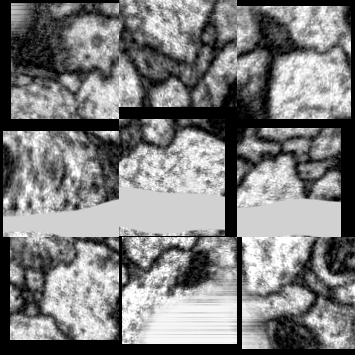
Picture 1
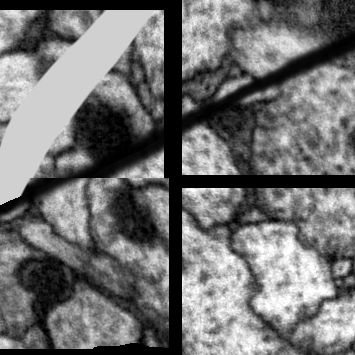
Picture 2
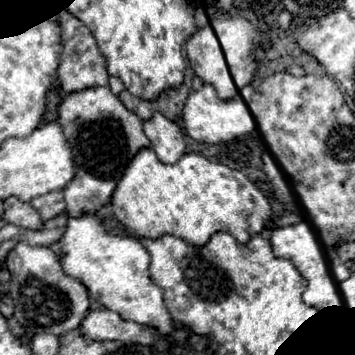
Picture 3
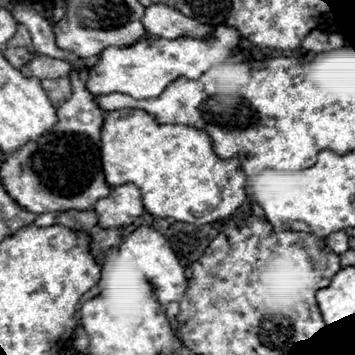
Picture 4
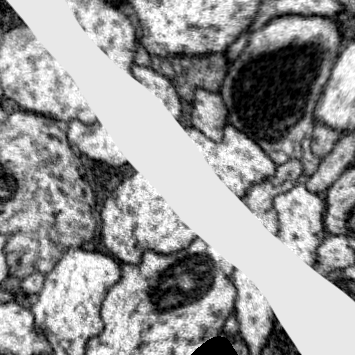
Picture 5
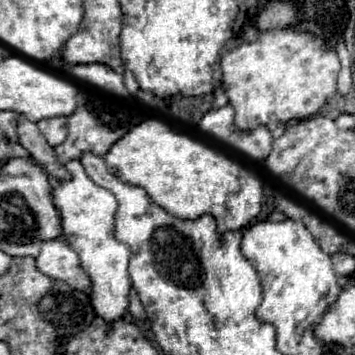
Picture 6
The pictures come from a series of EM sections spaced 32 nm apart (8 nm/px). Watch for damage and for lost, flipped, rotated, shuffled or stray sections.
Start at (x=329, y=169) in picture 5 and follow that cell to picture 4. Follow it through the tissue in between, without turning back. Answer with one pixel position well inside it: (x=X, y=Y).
(x=42, y=66)

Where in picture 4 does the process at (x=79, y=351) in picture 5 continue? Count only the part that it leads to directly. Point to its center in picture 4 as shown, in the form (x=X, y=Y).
(x=323, y=199)

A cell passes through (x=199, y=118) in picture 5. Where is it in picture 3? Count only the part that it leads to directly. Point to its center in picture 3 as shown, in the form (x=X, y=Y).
(x=164, y=135)

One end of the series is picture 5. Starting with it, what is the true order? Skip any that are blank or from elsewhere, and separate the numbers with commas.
5, 6, 4, 3, 2, 1

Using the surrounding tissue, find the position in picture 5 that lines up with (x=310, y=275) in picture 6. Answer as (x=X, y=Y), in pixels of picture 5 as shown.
(x=60, y=295)

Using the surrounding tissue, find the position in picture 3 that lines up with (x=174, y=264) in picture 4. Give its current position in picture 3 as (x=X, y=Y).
(x=240, y=130)

